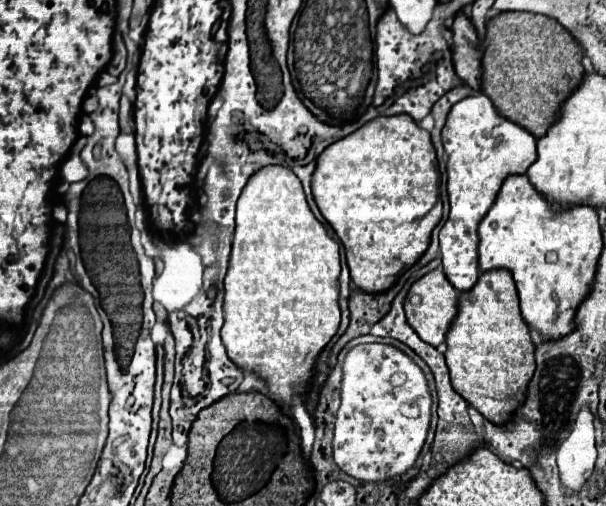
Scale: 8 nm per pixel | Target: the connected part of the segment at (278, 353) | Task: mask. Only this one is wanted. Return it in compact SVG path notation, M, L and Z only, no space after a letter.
M266 166L256 172L242 190L236 206L236 232L230 268L224 280L224 326L222 342L228 358L240 368L254 372L266 382L270 398L292 414L292 396L310 392L318 354L326 348L340 326L338 276L340 246L308 208L300 180L286 166Z

